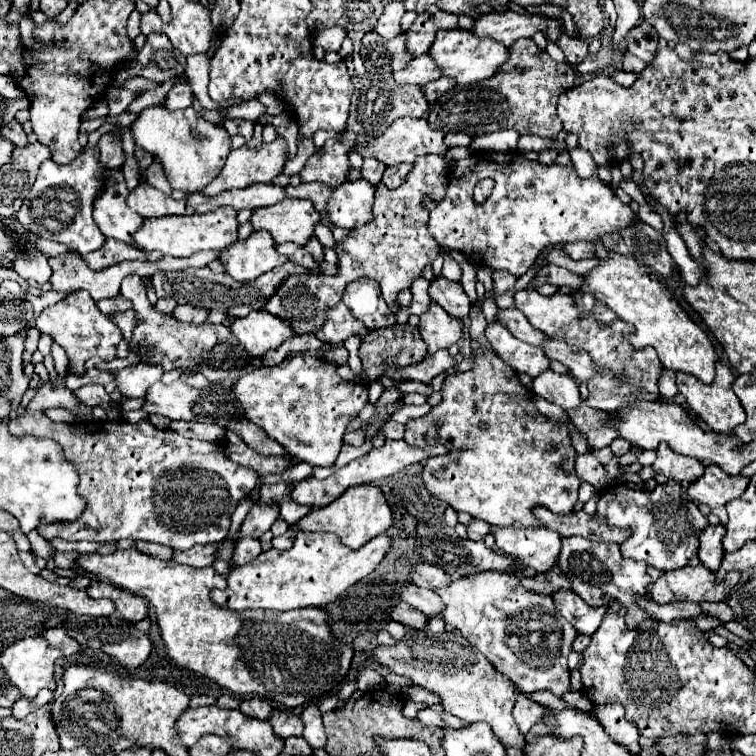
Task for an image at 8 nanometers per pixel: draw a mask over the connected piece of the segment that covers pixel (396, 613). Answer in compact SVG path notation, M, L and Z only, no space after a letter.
M401 603L393 609L393 621L399 621L409 629L425 629L429 623L427 615L423 615L419 609L413 609L407 603Z

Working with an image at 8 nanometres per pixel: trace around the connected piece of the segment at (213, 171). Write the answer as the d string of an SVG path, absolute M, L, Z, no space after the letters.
M147 107L131 127L135 143L149 151L165 169L165 177L173 189L195 193L207 187L215 175L221 173L227 153L231 151L231 137L219 125L205 121L193 107L183 111L167 111L163 107Z

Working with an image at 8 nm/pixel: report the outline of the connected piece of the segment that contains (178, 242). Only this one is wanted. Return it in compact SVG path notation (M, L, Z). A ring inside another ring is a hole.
M221 207L215 213L195 213L195 215L171 215L159 219L145 219L139 233L135 233L135 243L145 251L161 251L163 255L189 257L197 251L223 251L237 241L237 211L231 207Z

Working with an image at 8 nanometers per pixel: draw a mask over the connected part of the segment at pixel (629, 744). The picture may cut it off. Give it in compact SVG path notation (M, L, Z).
M595 705L593 715L601 721L603 729L607 729L607 735L617 743L627 747L633 755L641 753L639 747L639 729L637 725L631 725L631 721L625 719L625 709L617 705Z

